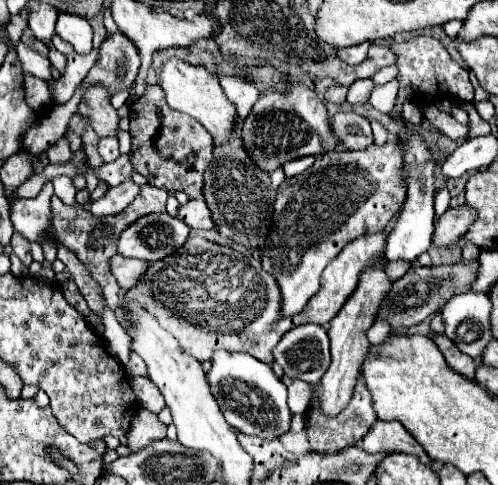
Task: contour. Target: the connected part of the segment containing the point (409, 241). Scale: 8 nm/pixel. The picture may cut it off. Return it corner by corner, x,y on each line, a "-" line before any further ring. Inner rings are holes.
415,134
403,136
401,144
405,144
405,154
407,154
407,164
409,164
409,188
407,188
407,198
399,214
399,220
387,238
385,258
389,262
403,260
403,262
413,264
431,246
431,234
433,234
433,222
435,222
435,210
433,210
433,196
435,196
433,166
435,162
433,162
429,148
421,142
421,136
415,136

